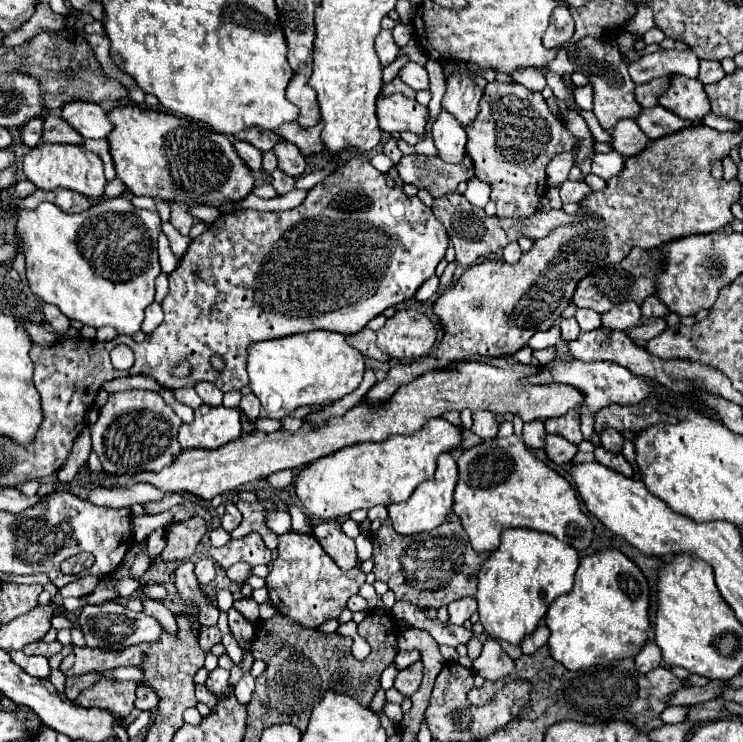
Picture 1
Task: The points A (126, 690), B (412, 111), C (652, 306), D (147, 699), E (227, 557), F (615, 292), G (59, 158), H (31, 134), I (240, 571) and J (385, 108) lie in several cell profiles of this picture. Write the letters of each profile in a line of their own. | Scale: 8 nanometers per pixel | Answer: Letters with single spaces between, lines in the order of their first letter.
A
B J
C
D
E
F
G
H
I

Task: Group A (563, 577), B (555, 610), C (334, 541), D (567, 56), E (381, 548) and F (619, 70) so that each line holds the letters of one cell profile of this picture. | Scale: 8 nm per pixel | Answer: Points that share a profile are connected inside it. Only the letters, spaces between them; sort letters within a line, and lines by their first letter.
A
B
C
D F
E

